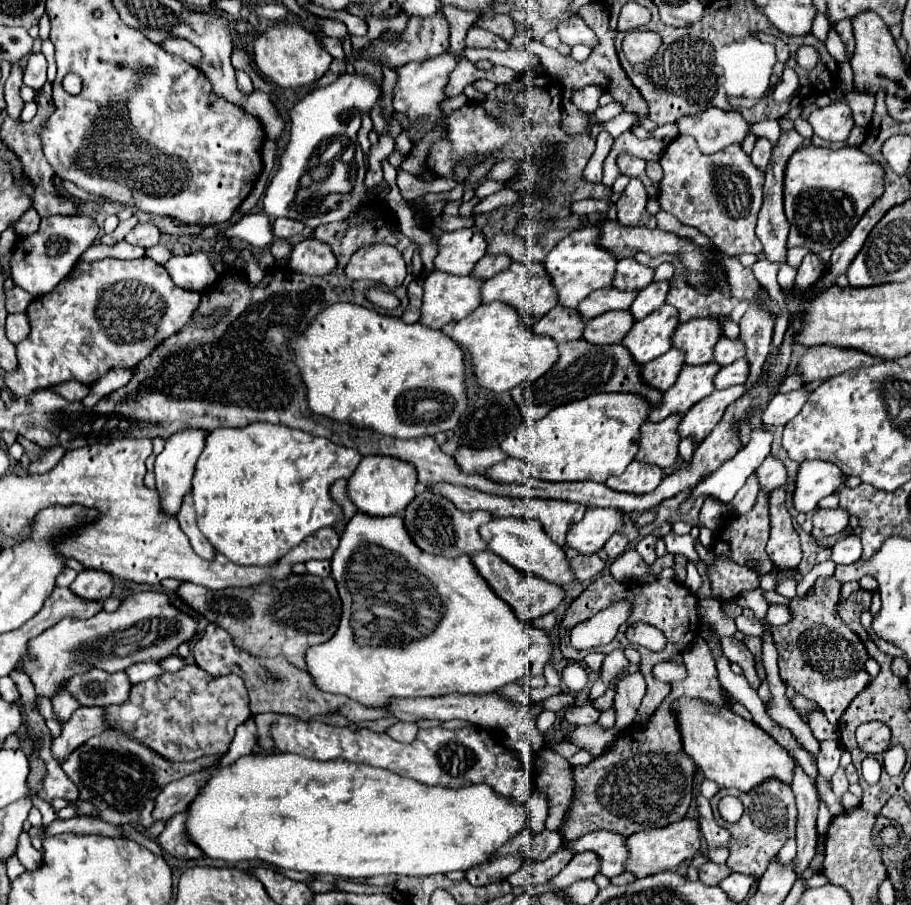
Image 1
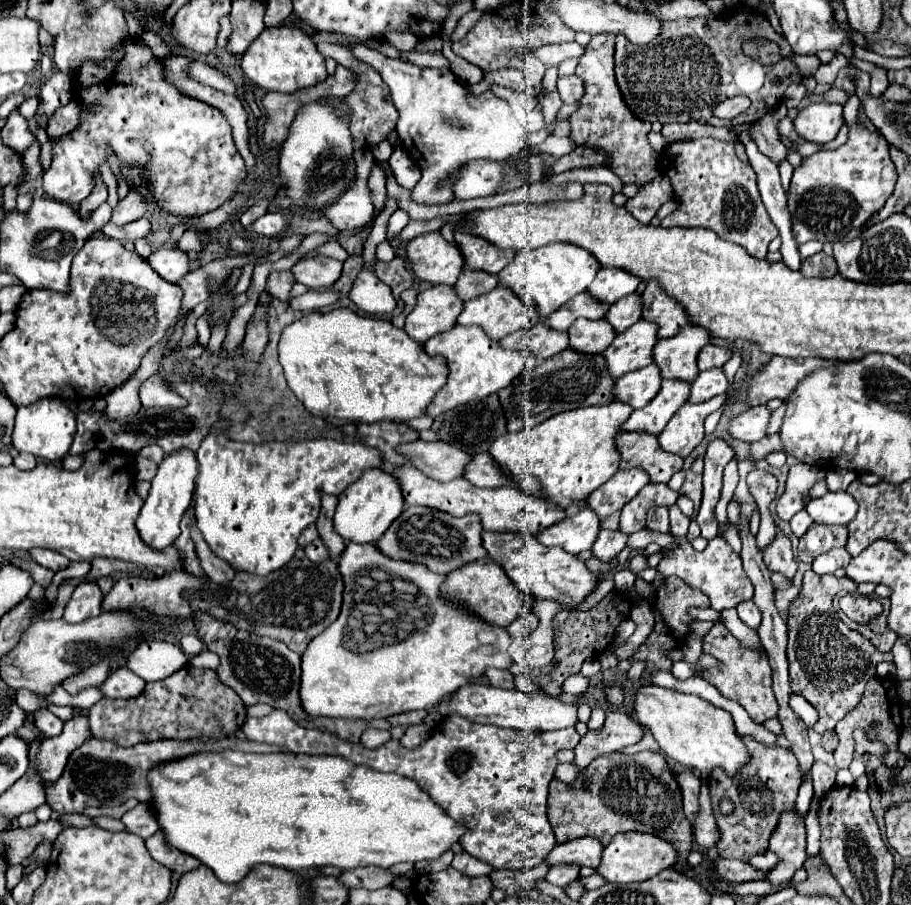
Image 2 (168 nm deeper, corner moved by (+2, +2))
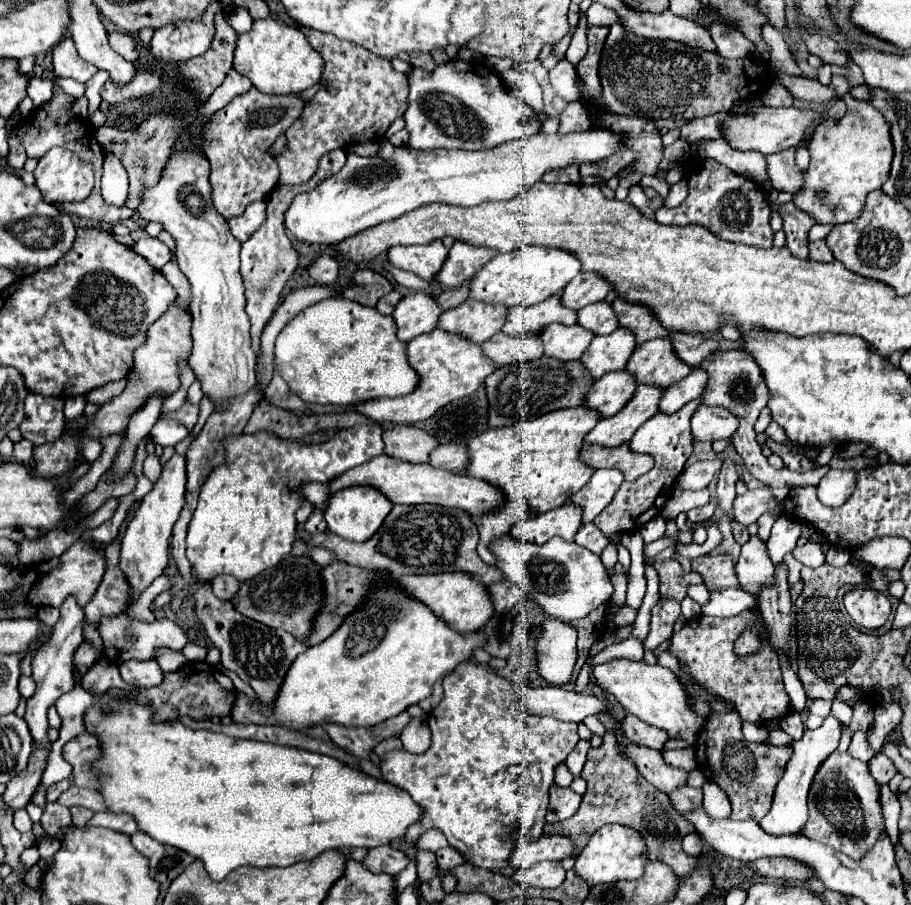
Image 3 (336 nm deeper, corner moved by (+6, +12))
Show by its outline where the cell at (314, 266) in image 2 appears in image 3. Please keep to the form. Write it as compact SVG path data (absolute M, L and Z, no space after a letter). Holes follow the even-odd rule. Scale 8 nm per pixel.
M318 255L314 261L310 261L306 271L318 285L336 285L340 263L332 255Z

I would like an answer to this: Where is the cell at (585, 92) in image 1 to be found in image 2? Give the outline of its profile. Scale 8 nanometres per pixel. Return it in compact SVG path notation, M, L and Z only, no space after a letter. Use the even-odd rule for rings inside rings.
M576 75L558 77L558 93L564 103L576 103L582 93L582 81Z

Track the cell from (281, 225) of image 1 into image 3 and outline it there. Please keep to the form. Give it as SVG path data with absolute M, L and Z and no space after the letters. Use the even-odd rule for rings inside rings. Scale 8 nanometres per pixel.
M254 201L246 207L246 211L240 217L234 217L230 221L230 231L238 241L246 241L248 235L260 229L260 223L264 223L264 219L266 219L264 201Z

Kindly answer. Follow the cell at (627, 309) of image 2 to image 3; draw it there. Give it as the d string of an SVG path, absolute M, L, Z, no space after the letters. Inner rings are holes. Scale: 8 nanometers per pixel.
M600 301L600 303L590 303L588 307L578 311L578 323L596 335L608 335L616 331L616 315L612 315L612 303L610 301Z

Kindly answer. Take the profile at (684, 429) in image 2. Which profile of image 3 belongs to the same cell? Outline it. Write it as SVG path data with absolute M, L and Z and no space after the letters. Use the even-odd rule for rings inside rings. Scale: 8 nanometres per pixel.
M694 399L690 403L686 403L680 411L672 413L672 415L664 415L664 413L656 413L652 419L648 419L630 439L630 449L632 451L640 451L640 453L650 453L656 459L656 465L652 471L648 471L646 475L642 475L638 481L634 483L624 483L612 503L594 519L596 527L600 531L604 531L604 535L612 535L616 531L636 531L640 529L644 523L648 523L652 517L662 513L662 507L666 505L668 497L674 491L676 485L676 477L682 473L686 459L692 453L692 431L688 427L690 417L694 415L696 407L700 407L700 399Z

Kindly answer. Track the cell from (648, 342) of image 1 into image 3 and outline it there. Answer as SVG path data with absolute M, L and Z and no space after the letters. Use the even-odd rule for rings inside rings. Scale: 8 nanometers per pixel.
M618 327L610 335L596 335L580 361L594 379L600 379L604 373L624 369L634 349L636 337L632 335L632 331L624 331L624 327Z

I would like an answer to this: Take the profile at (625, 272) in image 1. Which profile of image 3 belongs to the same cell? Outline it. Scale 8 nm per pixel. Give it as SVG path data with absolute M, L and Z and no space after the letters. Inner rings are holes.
M588 271L578 273L562 291L562 301L570 309L582 309L590 303L604 299L612 291L612 283L600 279L600 275L592 275Z

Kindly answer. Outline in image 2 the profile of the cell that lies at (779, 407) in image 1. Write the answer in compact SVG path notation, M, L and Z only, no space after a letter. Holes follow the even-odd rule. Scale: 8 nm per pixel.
M766 405L752 407L752 409L730 419L728 433L736 441L746 441L746 443L760 441L764 437L768 419L770 419L770 411Z

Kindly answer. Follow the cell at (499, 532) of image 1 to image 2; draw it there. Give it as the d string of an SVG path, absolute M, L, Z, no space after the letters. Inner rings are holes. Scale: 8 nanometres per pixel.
M482 531L482 545L490 553L490 559L506 571L518 591L534 599L550 599L558 601L564 607L576 609L600 581L584 561L578 561L574 555L566 553L560 547L544 547L532 535Z

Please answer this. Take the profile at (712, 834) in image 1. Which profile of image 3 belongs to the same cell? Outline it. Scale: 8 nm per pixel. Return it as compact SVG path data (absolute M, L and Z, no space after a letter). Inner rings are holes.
M622 743L620 747L636 763L640 773L652 785L656 785L660 791L672 793L678 787L686 785L688 771L668 765L660 751L652 751L650 747L640 747L640 745L634 745L634 743Z

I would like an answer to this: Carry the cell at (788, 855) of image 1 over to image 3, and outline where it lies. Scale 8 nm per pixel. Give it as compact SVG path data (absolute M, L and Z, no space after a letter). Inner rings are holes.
M792 711L792 713L788 713L784 719L780 719L780 727L782 727L794 741L798 741L800 735L804 733L804 723L802 723L802 719L800 719L800 715L798 715L796 711Z

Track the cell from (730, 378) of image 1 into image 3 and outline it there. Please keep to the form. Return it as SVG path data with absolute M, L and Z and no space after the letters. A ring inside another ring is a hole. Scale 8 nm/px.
M700 367L692 369L688 377L684 377L680 383L674 383L664 391L660 399L660 411L664 413L674 413L692 399L698 399L704 393L704 387L708 385L708 373Z

